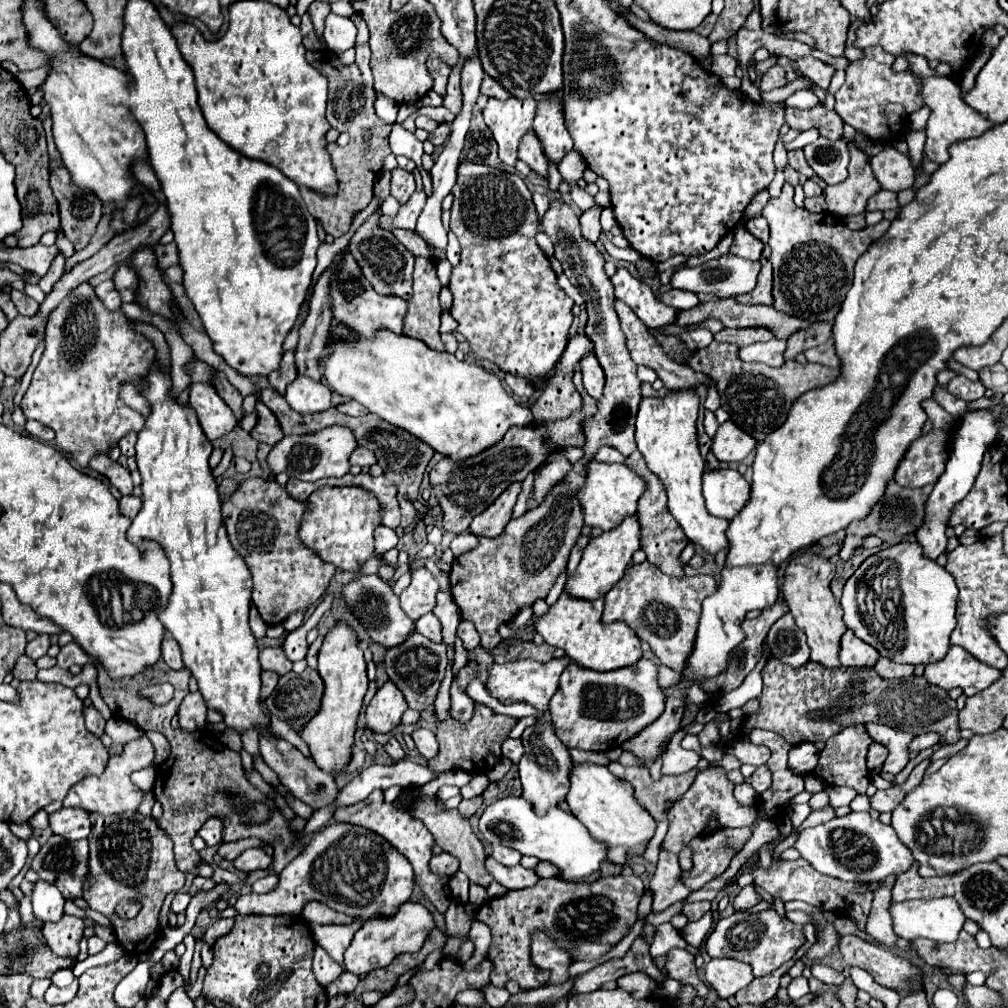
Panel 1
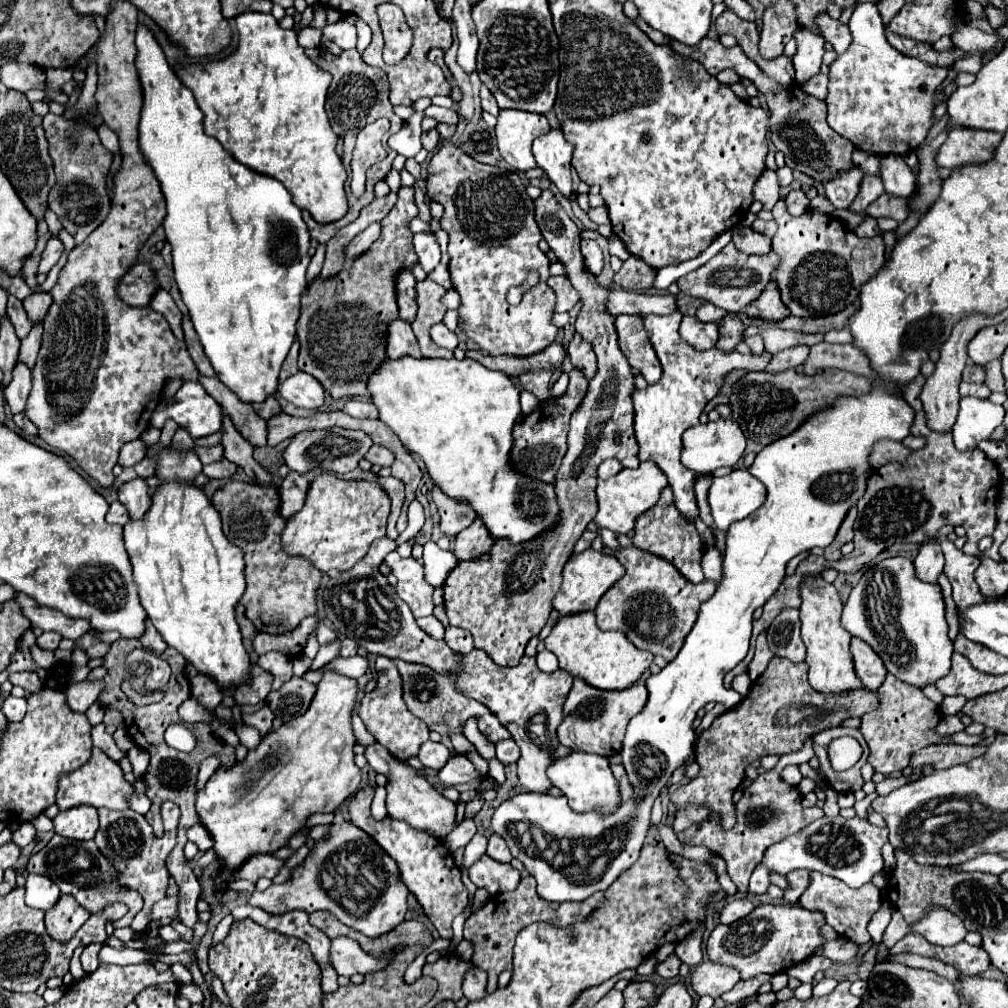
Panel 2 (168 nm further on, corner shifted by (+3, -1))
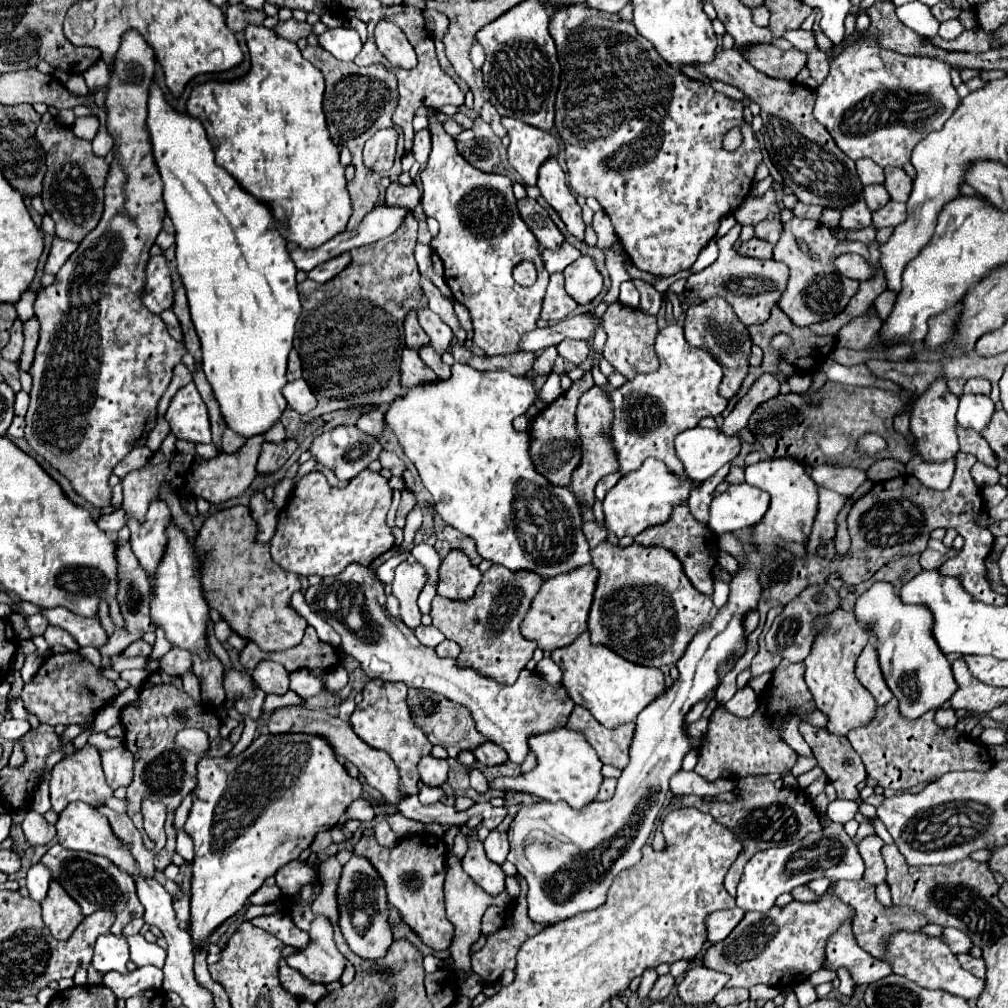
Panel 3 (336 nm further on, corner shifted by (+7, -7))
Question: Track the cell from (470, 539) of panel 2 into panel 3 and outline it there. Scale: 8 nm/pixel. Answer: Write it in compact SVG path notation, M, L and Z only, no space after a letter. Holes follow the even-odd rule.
M450 549L440 567L438 595L448 599L468 599L474 595L476 585L480 583L482 573L464 551Z

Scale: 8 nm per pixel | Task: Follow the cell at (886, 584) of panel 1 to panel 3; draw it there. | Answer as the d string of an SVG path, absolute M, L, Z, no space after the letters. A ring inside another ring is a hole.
M876 581L866 593L856 599L854 617L860 627L876 639L876 653L884 679L900 701L900 711L908 719L920 717L924 711L938 709L956 691L956 681L944 653L940 651L932 627L934 617L926 605L908 605L896 593L890 581Z

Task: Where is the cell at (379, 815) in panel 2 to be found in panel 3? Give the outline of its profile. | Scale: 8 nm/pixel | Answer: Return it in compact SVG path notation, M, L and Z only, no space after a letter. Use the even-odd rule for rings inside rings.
M386 821L376 823L376 825L374 825L374 833L376 833L378 843L384 845L384 847L392 847L392 845L396 845L396 841L398 841L398 837L392 833L392 829L388 827Z

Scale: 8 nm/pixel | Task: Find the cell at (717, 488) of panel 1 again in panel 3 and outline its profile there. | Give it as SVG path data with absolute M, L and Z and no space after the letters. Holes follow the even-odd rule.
M748 483L728 485L728 489L718 493L710 503L708 527L716 535L752 527L764 517L768 503L770 495L762 489L756 489Z

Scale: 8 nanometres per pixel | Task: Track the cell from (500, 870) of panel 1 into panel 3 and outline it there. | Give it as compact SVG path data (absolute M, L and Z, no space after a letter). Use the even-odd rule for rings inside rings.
M476 833L472 835L472 839L468 841L468 851L462 859L462 869L472 877L472 881L476 885L480 885L488 895L500 895L506 887L504 887L504 871L500 865L492 863L486 853L482 843L478 841Z

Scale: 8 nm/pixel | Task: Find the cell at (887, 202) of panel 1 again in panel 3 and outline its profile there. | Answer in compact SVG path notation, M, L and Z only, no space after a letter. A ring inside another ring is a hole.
M888 201L882 209L872 213L874 227L896 227L906 219L906 203Z

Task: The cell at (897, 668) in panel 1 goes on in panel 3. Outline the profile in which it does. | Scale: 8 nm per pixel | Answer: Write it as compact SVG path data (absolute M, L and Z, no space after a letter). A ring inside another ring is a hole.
M892 697L876 709L876 717L868 725L852 729L848 741L864 761L868 777L876 779L884 789L906 791L922 781L936 781L948 771L986 771L986 767L992 767L992 759L980 741L962 737L958 729L940 729L934 723L934 713L930 709L920 719L906 719L900 715L898 699Z

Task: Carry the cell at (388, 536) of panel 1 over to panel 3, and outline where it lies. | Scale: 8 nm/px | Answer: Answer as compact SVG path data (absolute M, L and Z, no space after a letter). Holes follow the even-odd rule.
M352 563L340 575L322 579L320 585L314 585L306 591L306 603L316 615L336 629L336 633L342 637L342 649L346 655L352 655L356 661L360 661L370 679L404 681L408 687L430 689L458 705L468 707L476 721L476 729L490 741L504 747L512 763L522 765L530 753L528 739L532 735L542 735L556 727L564 727L574 707L562 685L550 685L534 671L522 669L514 685L502 685L496 679L480 675L472 667L460 667L456 659L438 657L434 649L424 647L416 639L414 631L406 627L404 621L386 611L384 585L370 565Z

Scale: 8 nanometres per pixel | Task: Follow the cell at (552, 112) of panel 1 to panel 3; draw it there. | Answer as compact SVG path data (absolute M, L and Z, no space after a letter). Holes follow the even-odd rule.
M554 157L546 159L538 171L538 189L542 197L558 211L560 219L566 223L568 231L576 235L578 239L584 239L584 221L582 221L582 209L576 203L576 197L568 189L564 181L564 171L560 169L558 161Z

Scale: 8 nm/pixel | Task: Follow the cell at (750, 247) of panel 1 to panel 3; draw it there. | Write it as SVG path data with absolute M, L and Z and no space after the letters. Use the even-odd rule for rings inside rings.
M752 237L750 241L744 241L740 243L738 247L738 253L740 255L746 255L746 257L772 257L772 243L768 241L760 241L758 237Z

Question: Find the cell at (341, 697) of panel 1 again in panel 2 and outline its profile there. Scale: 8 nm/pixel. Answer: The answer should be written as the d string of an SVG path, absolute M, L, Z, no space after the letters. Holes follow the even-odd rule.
M332 671L324 673L324 679L322 679L320 685L318 685L316 697L314 697L310 709L308 709L304 715L300 715L296 721L288 721L288 723L284 723L284 725L272 729L268 735L264 735L264 737L262 737L262 743L260 743L254 751L248 751L248 755L244 757L244 761L234 763L234 767L230 767L230 769L220 767L220 769L210 777L210 781L206 783L206 787L198 793L198 797L196 797L196 813L198 813L198 817L200 817L200 823L204 825L204 829L208 829L208 835L210 835L212 841L214 841L214 847L212 847L212 849L216 851L216 857L218 857L218 863L220 863L220 869L222 869L222 873L220 873L218 879L214 881L214 891L226 889L226 885L234 879L234 873L236 873L236 871L242 867L242 863L246 863L252 855L258 855L258 853L268 853L268 855L272 855L274 851L286 847L288 841L290 841L290 837L292 837L294 833L298 833L298 831L306 825L306 821L308 821L310 815L314 815L314 813L334 813L334 811L338 809L338 805L342 805L352 793L358 791L358 785L360 785L360 781L362 781L362 773L360 773L360 769L358 769L356 763L354 763L354 751L352 751L352 749L354 749L356 737L354 737L354 731L352 731L352 723L350 723L350 715L352 715L352 709L354 709L354 701L356 701L356 681L354 681L354 679L344 677L344 675L338 675L338 673L332 673Z

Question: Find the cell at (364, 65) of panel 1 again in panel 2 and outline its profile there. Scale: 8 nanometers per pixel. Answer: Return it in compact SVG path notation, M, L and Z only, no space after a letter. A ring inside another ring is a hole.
M356 21L356 29L358 29L358 53L362 53L368 45L370 45L370 37L372 37L372 31L370 27L364 23L364 21Z

